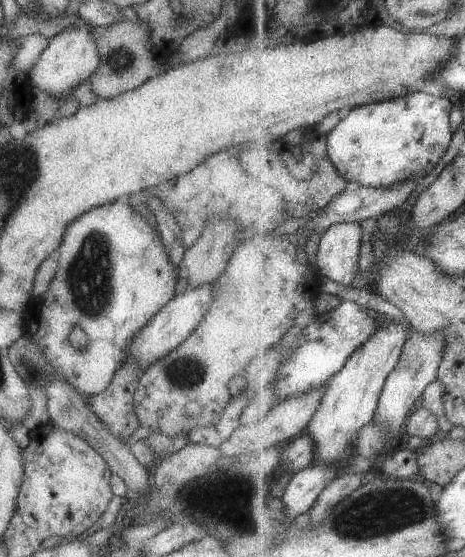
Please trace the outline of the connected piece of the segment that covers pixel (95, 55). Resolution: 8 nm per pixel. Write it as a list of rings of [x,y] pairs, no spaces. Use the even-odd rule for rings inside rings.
[[[77,20],[77,24],[71,24],[65,31],[50,39],[49,46],[42,52],[37,64],[31,68],[28,77],[33,89],[45,90],[45,94],[65,101],[69,99],[69,92],[88,81],[99,67],[99,52],[91,34],[91,27],[85,20]]]

